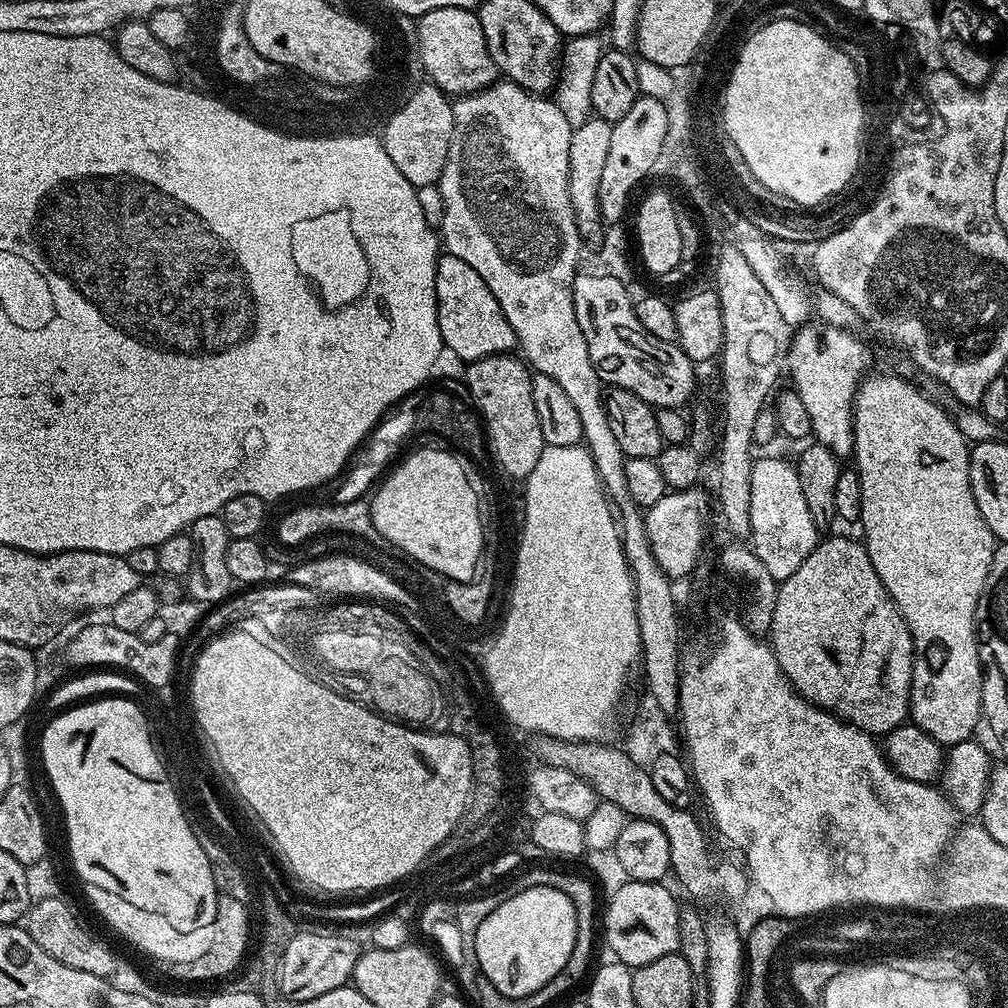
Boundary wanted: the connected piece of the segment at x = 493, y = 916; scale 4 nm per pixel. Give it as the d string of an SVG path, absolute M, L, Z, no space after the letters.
M550 886L523 890L482 918L475 948L479 948L485 977L504 996L527 1000L568 966L576 941L574 902Z

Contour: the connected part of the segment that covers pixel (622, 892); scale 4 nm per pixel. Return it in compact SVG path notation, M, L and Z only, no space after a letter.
M627 879L624 884L611 889L612 897L608 900L608 909L602 912L602 940L608 943L615 959L621 964L627 964L635 970L654 962L658 958L666 958L670 954L680 951L678 938L678 918L681 907L676 904L672 892L664 882L638 882Z

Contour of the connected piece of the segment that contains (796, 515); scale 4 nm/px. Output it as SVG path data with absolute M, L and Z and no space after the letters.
M764 456L755 461L750 474L750 547L762 558L762 566L777 582L790 578L806 558L816 549L818 529L814 518L810 518L810 509L806 507L806 498L802 495L802 482L798 482L798 474L791 463L779 460L776 456Z

